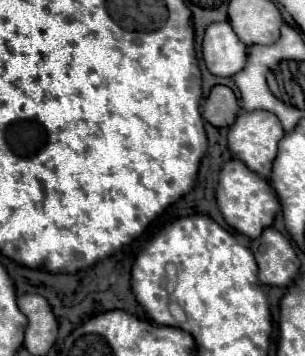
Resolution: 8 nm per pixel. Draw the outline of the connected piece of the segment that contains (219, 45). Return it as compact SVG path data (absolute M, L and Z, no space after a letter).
M227 21L211 23L203 37L203 59L213 75L231 77L243 69L247 47L237 39Z

